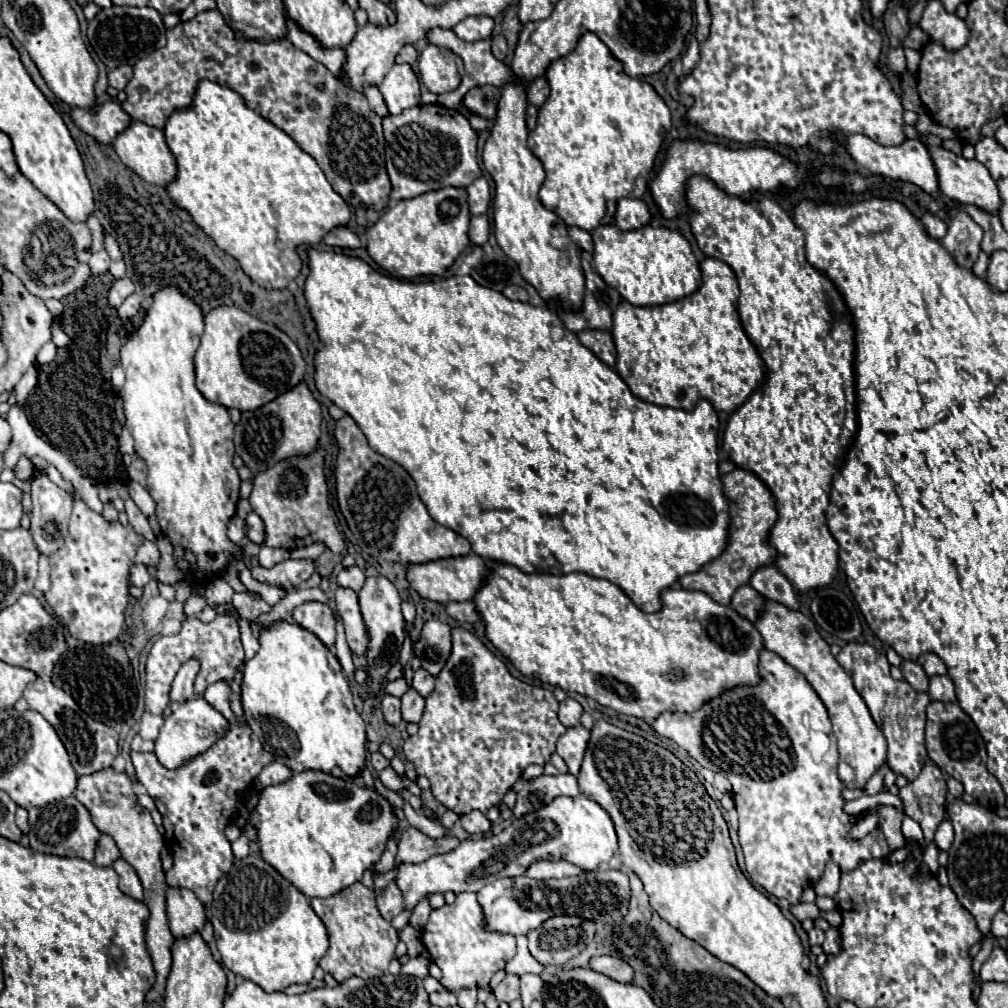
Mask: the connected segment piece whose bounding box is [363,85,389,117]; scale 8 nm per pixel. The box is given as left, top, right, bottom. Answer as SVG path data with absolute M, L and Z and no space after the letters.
M367 85L363 93L365 93L371 109L373 109L379 117L387 117L387 115L389 115L389 109L387 109L387 105L385 105L385 101L383 101L383 95L381 95L381 91L379 91L377 85Z

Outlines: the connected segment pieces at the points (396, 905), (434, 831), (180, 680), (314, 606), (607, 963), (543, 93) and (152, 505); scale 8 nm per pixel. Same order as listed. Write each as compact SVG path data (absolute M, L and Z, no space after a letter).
M391 881L383 893L375 891L375 895L377 895L377 907L385 919L393 919L403 911L403 897L395 881Z
M405 803L403 811L405 811L407 821L409 821L415 829L419 829L421 833L425 833L425 835L429 835L429 837L443 837L443 835L447 833L445 827L441 827L441 825L435 823L435 821L429 821L429 819L423 817L421 813L417 813L409 803Z
M189 659L189 661L179 669L179 673L177 673L175 681L173 681L173 687L171 687L171 701L173 701L173 703L195 697L193 683L195 683L197 673L199 673L199 661L197 661L197 659Z
M307 601L293 611L295 623L313 631L327 647L335 645L335 617L327 603Z
M607 955L593 957L591 963L589 963L589 967L593 971L599 971L599 973L603 973L603 975L619 981L619 983L631 983L633 977L635 977L633 967L627 961L619 959L619 957L607 957Z
M545 77L535 79L535 81L529 85L529 89L527 89L527 99L529 99L529 103L535 105L535 107L541 107L541 105L547 101L547 97L549 97L547 79L545 79Z
M131 481L129 486L129 495L137 507L145 516L151 516L155 513L156 503L149 492L141 487L139 483Z

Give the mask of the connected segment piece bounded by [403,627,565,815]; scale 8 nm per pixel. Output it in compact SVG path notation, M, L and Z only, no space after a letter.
M455 627L453 651L441 673L435 677L435 691L427 697L423 719L419 721L419 737L409 737L403 745L407 759L415 765L417 775L425 775L431 781L431 791L437 801L457 815L471 813L473 809L487 811L499 805L503 795L515 785L527 765L545 765L551 753L555 753L557 739L565 733L565 727L557 719L559 703L550 690L523 683L515 679L507 665L491 653L471 631Z

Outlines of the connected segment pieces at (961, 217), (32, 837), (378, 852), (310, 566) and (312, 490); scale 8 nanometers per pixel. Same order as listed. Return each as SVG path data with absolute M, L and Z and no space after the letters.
M945 205L943 209L949 213L951 221L949 221L949 231L941 239L941 243L961 267L971 269L981 251L983 229L963 209L955 205Z
M67 797L57 803L49 803L45 807L33 807L29 811L29 841L31 849L47 855L57 857L81 857L85 861L93 861L95 857L95 845L99 839L99 829L93 825L89 811L75 799Z
M323 771L293 773L289 781L263 789L251 821L259 831L257 841L261 857L307 897L331 897L361 881L363 871L379 861L389 837L399 829L399 819L381 793L369 787L359 787L353 779L331 777Z
M287 559L279 565L275 565L273 569L263 569L263 567L255 567L251 569L253 577L257 581L267 581L271 585L281 585L285 591L297 587L299 583L307 581L313 573L315 573L315 561L311 559Z
M317 447L309 455L295 455L279 461L277 465L261 471L253 479L253 491L249 495L249 503L253 511L265 523L265 545L297 549L303 545L311 545L315 541L323 541L333 553L343 551L343 539L335 527L329 509L329 489L325 481L325 451Z

